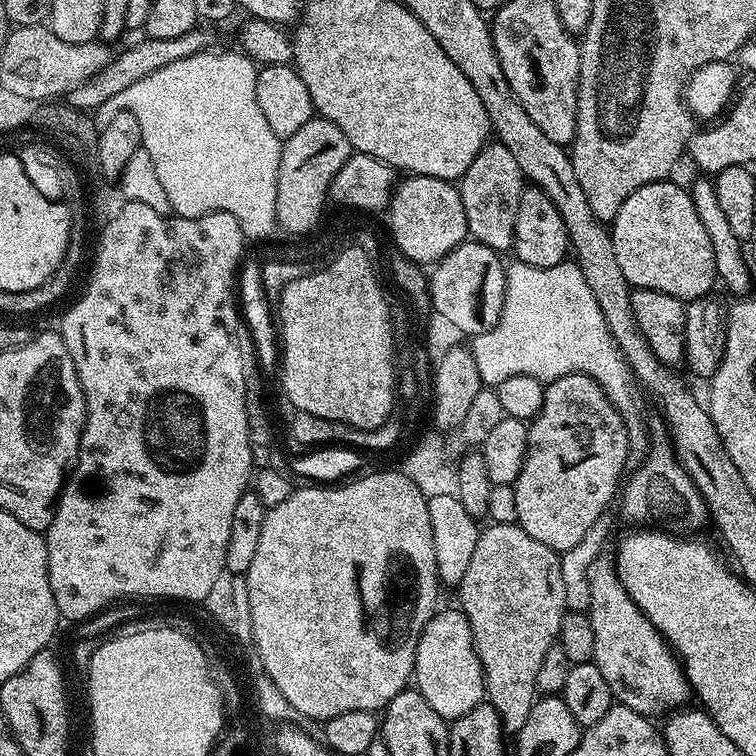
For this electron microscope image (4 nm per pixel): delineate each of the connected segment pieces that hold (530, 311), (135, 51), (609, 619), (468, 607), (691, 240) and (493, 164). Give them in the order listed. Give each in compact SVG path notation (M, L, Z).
M519 262L509 263L506 268L506 294L502 314L493 328L471 337L470 349L474 362L477 363L478 374L488 386L506 382L506 378L514 378L514 374L526 374L545 382L557 380L566 374L586 374L594 378L594 382L598 382L606 398L610 398L624 419L628 431L629 465L635 466L644 460L650 447L648 424L644 421L645 397L631 368L624 361L620 347L614 342L614 334L610 334L606 326L606 318L602 318L602 310L598 310L598 298L594 298L590 286L586 286L586 278L582 278L582 270L575 262L545 268L526 266Z
M197 26L186 30L179 38L154 38L148 36L140 40L137 44L129 46L125 52L117 51L112 60L94 78L82 82L82 86L74 86L66 95L67 107L77 110L93 110L92 108L104 108L114 98L114 94L122 94L122 90L127 90L134 86L141 78L147 78L154 74L154 70L162 70L162 66L170 66L170 62L179 62L182 58L190 58L190 54L209 51L213 47L212 36L204 26Z
M601 554L590 566L588 577L590 606L587 614L594 629L591 663L596 664L602 678L606 678L613 701L649 718L663 717L685 707L690 700L690 689L684 666L664 635L648 621L642 610L638 610L630 594L626 594L616 576L615 563Z
M489 523L481 531L471 555L470 566L463 575L458 592L458 607L470 622L474 638L474 650L484 671L484 694L487 703L493 704L505 733L515 734L522 730L532 703L538 699L536 682L542 658L552 644L557 643L560 623L565 614L564 595L562 594L562 566L560 553L550 546L542 546L522 530L519 524Z
M671 179L654 180L634 190L611 220L610 231L618 266L633 289L658 290L691 302L709 295L712 287L717 287L714 246L710 246L702 218L694 210L691 191L672 183Z
M498 142L485 144L470 162L466 174L458 181L462 206L466 210L466 226L471 239L490 246L495 252L512 252L514 218L518 218L518 202L522 198L526 181L518 162L510 150Z

